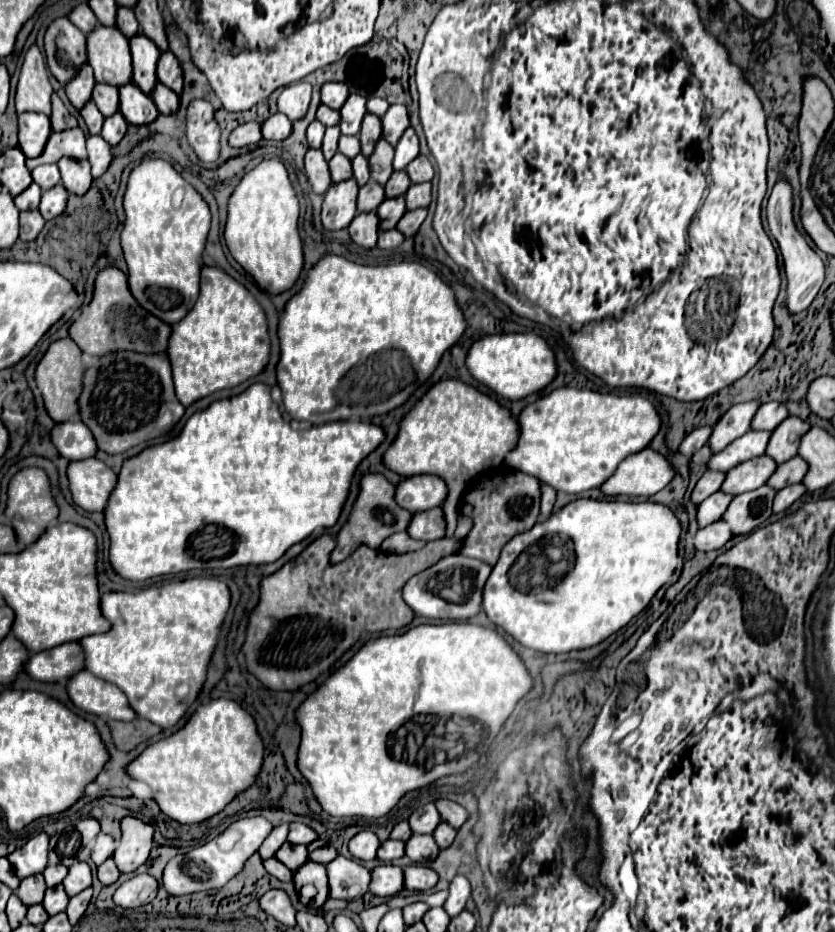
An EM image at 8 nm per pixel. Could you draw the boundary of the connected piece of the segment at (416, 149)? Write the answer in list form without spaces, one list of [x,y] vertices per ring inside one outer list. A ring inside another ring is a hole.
[[[408,127],[402,135],[402,139],[398,141],[396,145],[396,155],[394,155],[394,169],[400,171],[400,169],[406,169],[406,165],[410,161],[414,161],[420,153],[420,141],[418,141],[418,135],[412,127]]]

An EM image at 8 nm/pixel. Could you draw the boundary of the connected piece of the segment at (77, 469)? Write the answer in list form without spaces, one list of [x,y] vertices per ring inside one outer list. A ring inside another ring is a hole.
[[[98,459],[72,461],[68,467],[70,491],[76,501],[86,511],[102,513],[106,509],[106,501],[114,491],[114,481],[118,475]]]

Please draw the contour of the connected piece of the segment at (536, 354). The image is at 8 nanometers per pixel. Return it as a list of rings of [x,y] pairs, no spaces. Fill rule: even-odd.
[[[508,333],[508,335],[486,335],[476,341],[470,351],[466,365],[470,373],[500,397],[516,401],[532,393],[540,393],[558,375],[556,355],[544,337],[536,333]]]

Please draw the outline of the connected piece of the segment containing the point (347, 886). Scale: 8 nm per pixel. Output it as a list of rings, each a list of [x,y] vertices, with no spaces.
[[[338,855],[332,863],[326,865],[328,883],[330,883],[330,897],[352,901],[362,897],[370,885],[370,871],[354,859],[346,859]]]

